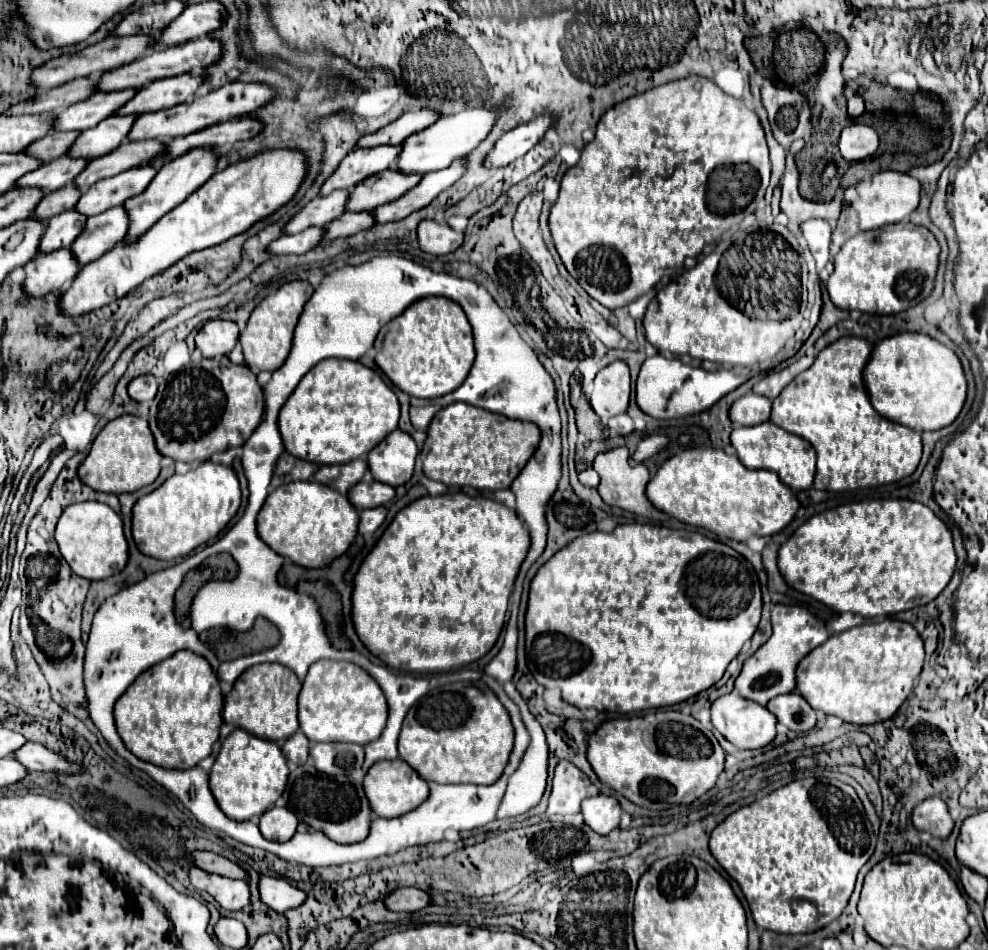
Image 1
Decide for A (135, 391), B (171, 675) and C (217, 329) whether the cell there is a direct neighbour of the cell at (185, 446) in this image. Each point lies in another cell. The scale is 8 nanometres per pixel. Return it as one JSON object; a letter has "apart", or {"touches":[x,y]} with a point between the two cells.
{"A":{"touches":[156,390]},"B":"apart","C":{"touches":[215,357]}}

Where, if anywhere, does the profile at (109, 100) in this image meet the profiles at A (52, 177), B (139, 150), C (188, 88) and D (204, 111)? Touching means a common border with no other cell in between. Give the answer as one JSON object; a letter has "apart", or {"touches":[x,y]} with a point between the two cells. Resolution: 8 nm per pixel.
{"A":"apart","B":"apart","C":{"touches":[127,101]},"D":"apart"}

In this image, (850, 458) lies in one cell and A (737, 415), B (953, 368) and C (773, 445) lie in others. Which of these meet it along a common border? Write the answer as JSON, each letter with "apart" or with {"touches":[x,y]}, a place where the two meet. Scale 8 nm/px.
{"A":{"touches":[770,410]},"B":{"touches":[872,404]},"C":{"touches":[804,439]}}

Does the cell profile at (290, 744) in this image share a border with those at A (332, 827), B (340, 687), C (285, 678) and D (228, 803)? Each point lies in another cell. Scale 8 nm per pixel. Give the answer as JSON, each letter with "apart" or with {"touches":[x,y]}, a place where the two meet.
{"A":{"touches":[301,764]},"B":{"touches":[306,736]},"C":{"touches":[290,736]},"D":{"touches":[284,754]}}

